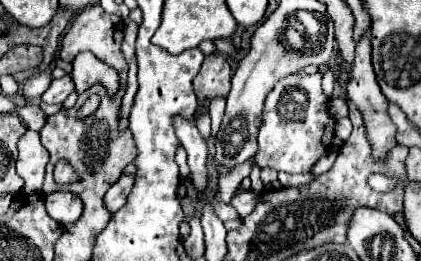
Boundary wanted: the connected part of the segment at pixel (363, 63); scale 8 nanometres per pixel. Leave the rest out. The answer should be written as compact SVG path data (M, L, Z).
M369 29L365 31L365 35L359 39L359 43L355 47L355 59L353 59L353 67L349 71L349 79L347 79L347 85L345 85L345 95L363 113L363 119L365 119L365 125L367 125L367 135L369 135L369 141L371 141L371 147L373 147L373 155L377 159L385 157L387 149L397 145L395 143L395 125L389 121L387 99L383 97L383 93L379 89L379 83L377 83L377 77L375 77L375 71L373 71L373 63L371 63L371 31Z

